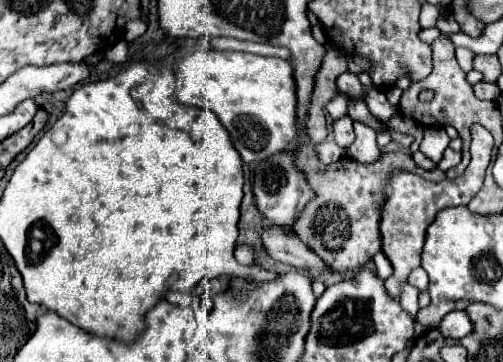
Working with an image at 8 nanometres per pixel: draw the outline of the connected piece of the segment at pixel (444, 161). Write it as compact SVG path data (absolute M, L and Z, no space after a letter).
M447 148L447 150L443 152L443 158L441 158L441 162L437 164L437 168L443 170L443 172L447 172L449 168L457 166L459 162L461 162L461 154L459 154L459 152L453 152L451 148Z

